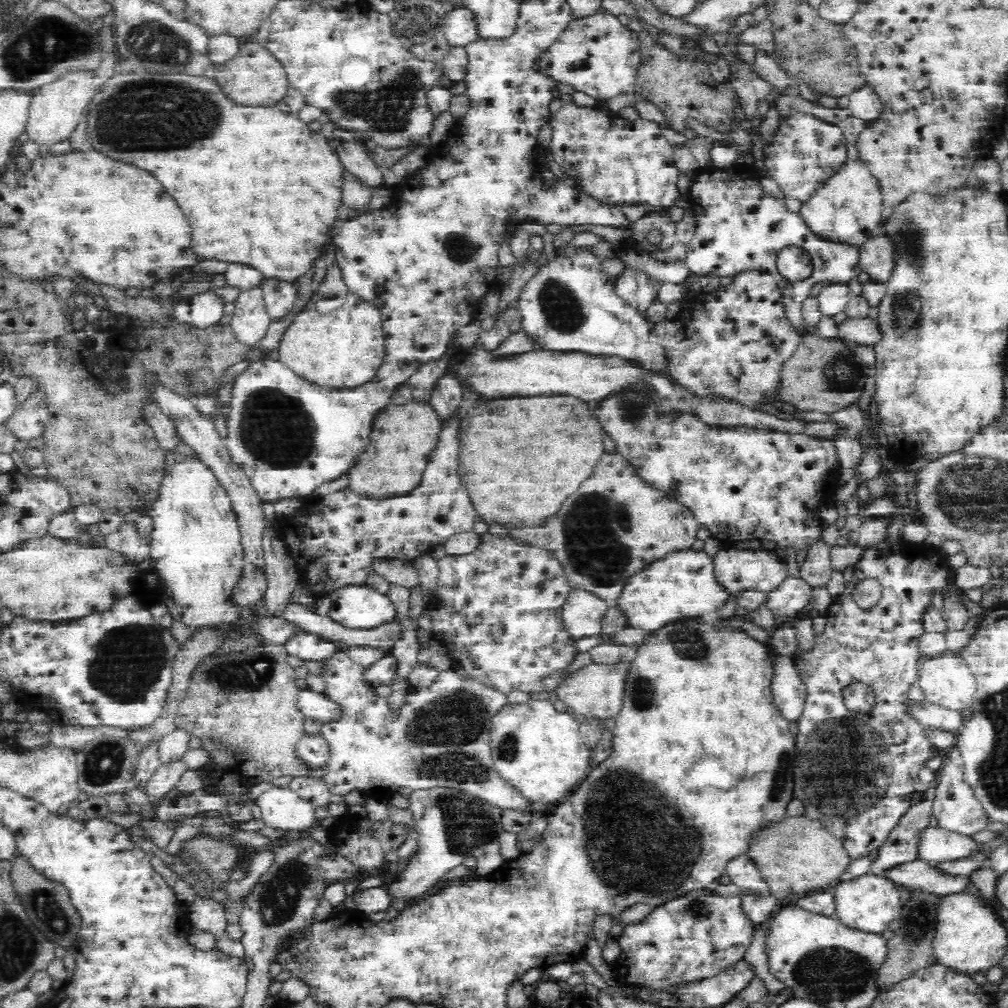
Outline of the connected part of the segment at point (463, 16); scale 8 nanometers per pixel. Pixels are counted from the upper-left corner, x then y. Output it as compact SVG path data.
M462 6L447 12L441 31L450 46L468 46L479 39L478 25L474 13Z

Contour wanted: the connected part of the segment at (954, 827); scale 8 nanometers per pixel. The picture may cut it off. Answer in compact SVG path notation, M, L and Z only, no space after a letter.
M944 754L943 764L937 773L934 799L932 802L931 815L936 818L937 826L951 833L956 833L965 837L983 830L988 820L984 815L984 809L973 796L972 790L962 780L962 771L958 759L951 759Z

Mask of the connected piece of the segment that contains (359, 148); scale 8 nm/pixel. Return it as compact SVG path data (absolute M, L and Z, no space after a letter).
M340 141L336 146L336 154L340 156L345 170L356 180L372 189L384 189L386 180L384 170L376 166L362 142Z

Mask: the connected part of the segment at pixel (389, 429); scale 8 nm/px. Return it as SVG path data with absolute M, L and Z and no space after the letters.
M412 398L406 404L384 406L371 423L368 444L347 473L349 487L372 498L408 494L422 480L432 450L436 448L442 419L429 401Z

